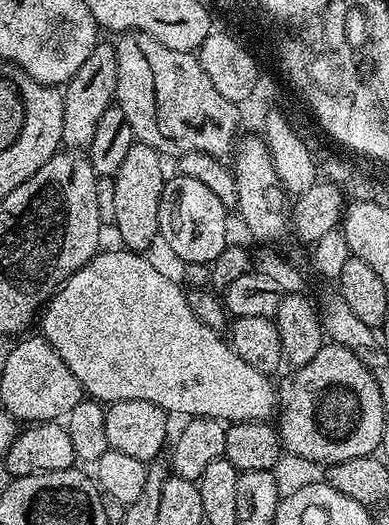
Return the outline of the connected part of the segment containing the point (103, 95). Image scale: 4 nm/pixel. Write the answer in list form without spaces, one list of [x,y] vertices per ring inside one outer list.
[[[103,42],[96,43],[95,49],[81,62],[81,70],[73,74],[73,78],[67,81],[62,89],[63,93],[63,144],[71,150],[86,150],[90,148],[93,142],[93,134],[97,130],[97,122],[101,114],[105,114],[107,108],[112,107],[115,100],[115,91],[117,90],[117,54],[115,53],[114,43]]]

